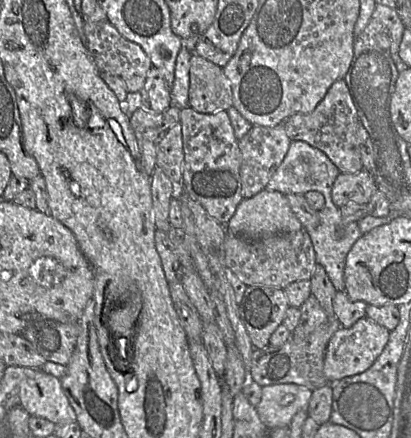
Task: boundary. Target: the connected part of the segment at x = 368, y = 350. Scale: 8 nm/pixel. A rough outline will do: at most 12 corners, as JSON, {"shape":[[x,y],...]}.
{"shape":[[363,317],[331,337],[324,375],[339,381],[366,371],[390,331]]}

